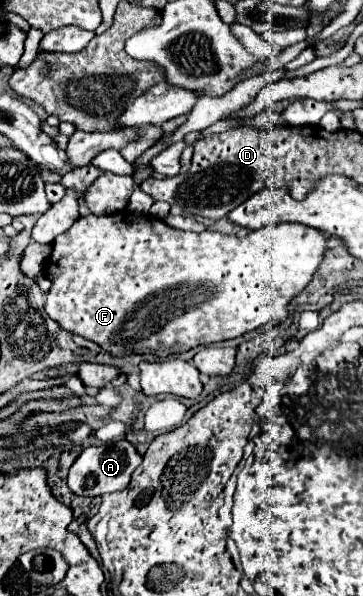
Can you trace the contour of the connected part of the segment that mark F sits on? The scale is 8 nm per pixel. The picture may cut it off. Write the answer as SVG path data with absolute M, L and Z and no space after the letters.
M119 211L113 215L79 217L71 229L53 241L53 253L45 273L53 281L45 311L63 329L79 333L99 343L111 355L157 353L161 357L187 351L197 345L209 345L239 337L267 323L287 319L287 303L303 291L319 269L327 235L301 223L279 223L255 229L245 237L219 231L177 231L151 215L133 215Z

